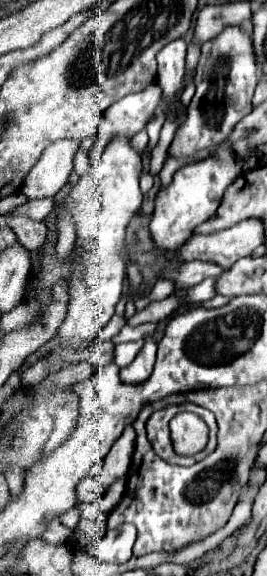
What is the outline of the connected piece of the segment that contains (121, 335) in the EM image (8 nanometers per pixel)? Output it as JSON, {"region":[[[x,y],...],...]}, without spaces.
{"region":[[[145,323],[145,325],[139,325],[139,327],[129,327],[125,325],[111,341],[117,345],[117,343],[125,343],[125,341],[139,341],[143,339],[147,333],[153,333],[155,331],[155,323]]]}

